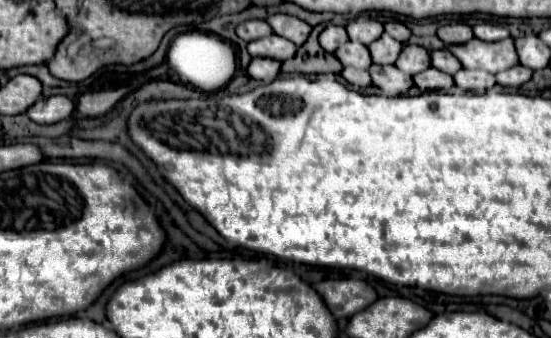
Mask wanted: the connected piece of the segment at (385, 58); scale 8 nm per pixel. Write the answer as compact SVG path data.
M383 33L381 39L377 39L369 45L373 63L377 63L377 65L393 65L397 61L401 49L403 49L403 45L395 39L391 39L387 33Z

